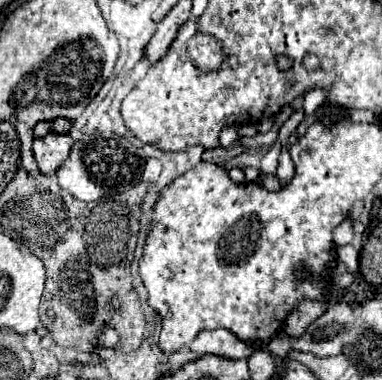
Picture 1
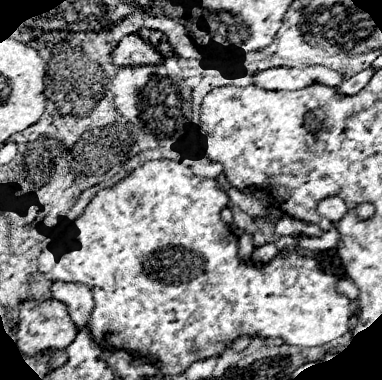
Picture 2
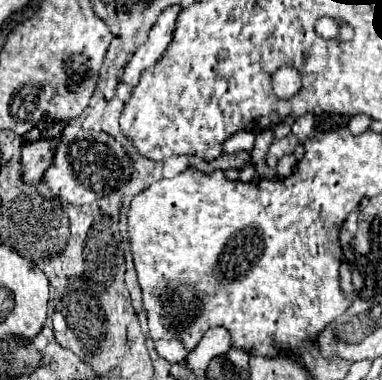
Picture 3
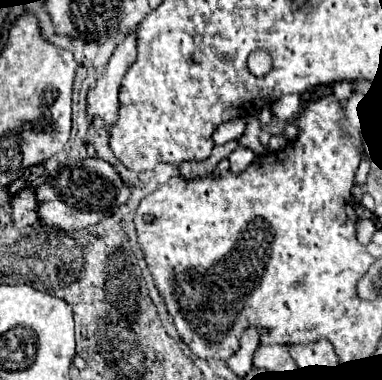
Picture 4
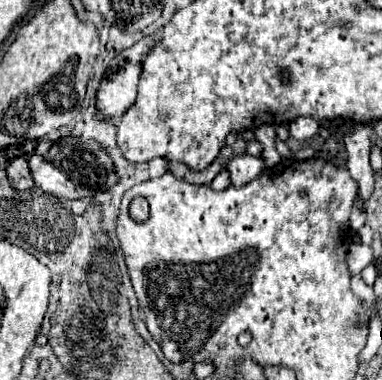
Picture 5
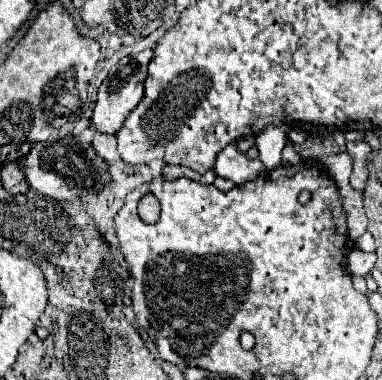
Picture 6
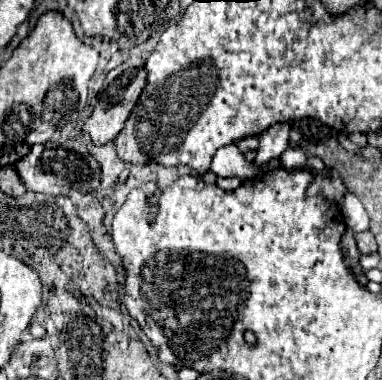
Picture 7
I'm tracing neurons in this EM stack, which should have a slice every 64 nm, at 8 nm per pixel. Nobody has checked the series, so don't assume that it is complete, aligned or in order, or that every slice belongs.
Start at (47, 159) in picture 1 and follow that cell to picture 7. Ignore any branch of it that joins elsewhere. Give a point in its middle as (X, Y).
(11, 184)

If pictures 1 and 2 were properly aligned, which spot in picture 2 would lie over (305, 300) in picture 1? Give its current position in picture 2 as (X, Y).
(164, 347)

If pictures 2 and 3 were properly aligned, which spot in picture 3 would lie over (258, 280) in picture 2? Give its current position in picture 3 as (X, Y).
(301, 188)

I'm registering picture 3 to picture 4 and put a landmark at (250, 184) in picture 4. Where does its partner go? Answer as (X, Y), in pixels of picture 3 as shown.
(251, 199)

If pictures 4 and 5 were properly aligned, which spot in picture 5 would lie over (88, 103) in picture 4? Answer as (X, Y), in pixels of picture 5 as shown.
(107, 80)

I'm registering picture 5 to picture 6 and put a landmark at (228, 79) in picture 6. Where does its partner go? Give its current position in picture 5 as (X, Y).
(224, 77)

